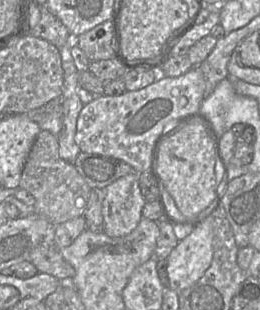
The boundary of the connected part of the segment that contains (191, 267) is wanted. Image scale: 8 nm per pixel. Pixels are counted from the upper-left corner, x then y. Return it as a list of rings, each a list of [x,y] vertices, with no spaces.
[[[212,215],[194,225],[192,232],[179,241],[167,257],[168,287],[178,294],[194,285],[210,267],[213,259],[213,223]]]

